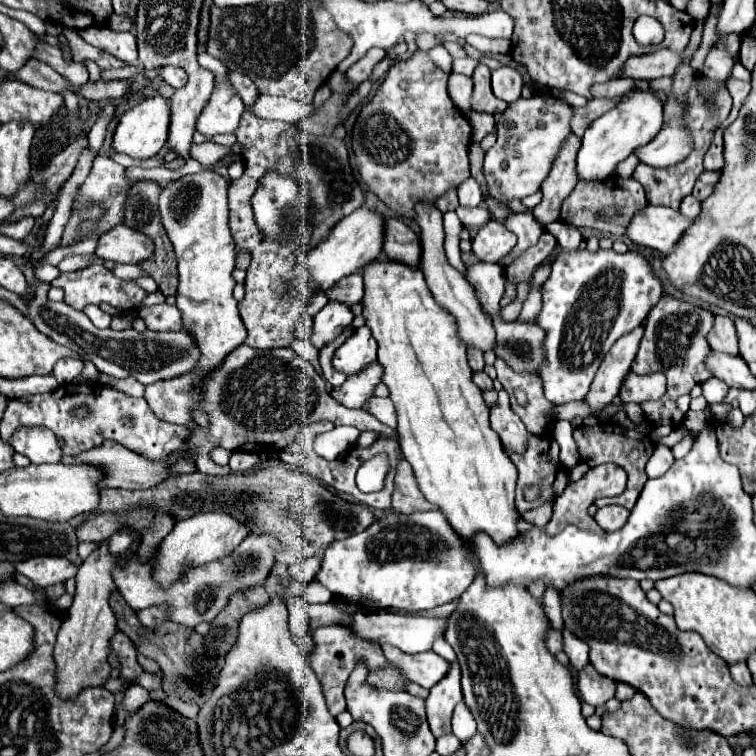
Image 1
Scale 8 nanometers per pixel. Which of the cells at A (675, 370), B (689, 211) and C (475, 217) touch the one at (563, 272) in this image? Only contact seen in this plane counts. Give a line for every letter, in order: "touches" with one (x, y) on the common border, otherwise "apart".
A: touches (651, 309)
B: apart
C: apart

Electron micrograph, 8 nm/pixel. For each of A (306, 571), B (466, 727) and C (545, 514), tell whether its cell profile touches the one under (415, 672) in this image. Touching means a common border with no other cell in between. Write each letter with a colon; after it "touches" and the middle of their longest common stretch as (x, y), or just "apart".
A: apart
B: apart
C: apart

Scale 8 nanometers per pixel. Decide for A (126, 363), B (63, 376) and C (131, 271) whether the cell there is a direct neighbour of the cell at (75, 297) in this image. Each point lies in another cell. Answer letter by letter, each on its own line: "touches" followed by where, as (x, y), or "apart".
A: touches (72, 307)
B: apart
C: touches (120, 277)

